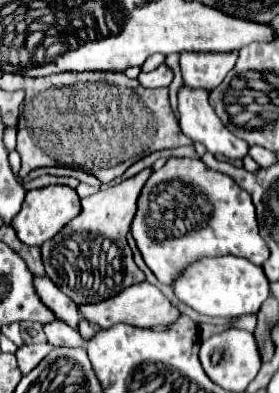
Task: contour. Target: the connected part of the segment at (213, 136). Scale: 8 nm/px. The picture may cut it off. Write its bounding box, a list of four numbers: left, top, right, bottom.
[179,89,249,159]

